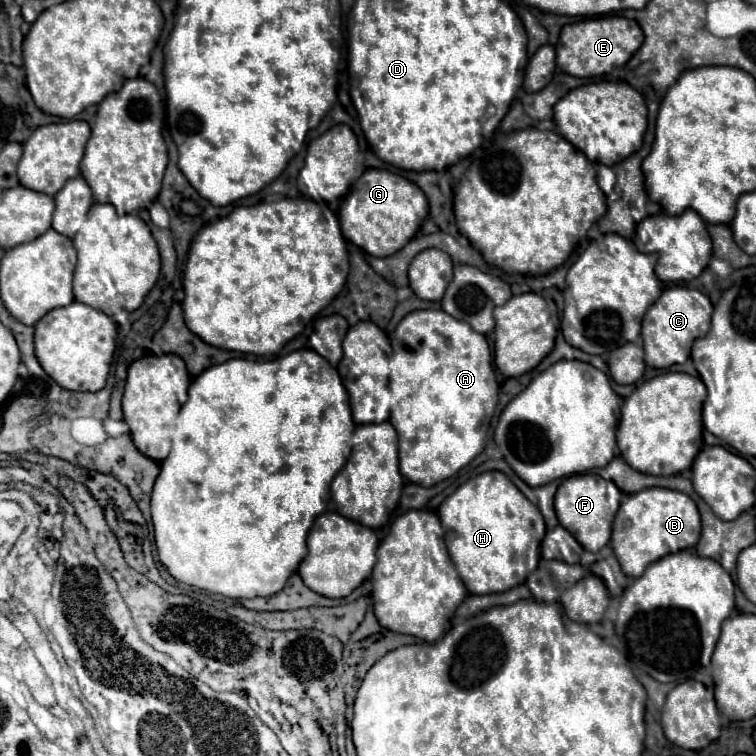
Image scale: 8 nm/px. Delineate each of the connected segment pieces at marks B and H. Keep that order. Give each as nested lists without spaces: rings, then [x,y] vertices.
[[[646,488],[636,494],[628,494],[614,518],[610,546],[626,576],[638,578],[654,560],[670,554],[694,548],[700,536],[700,514],[694,500],[678,490],[670,488]]]
[[[484,472],[470,478],[442,502],[438,516],[450,558],[470,594],[506,592],[522,584],[537,568],[546,524],[538,508],[506,474]]]

